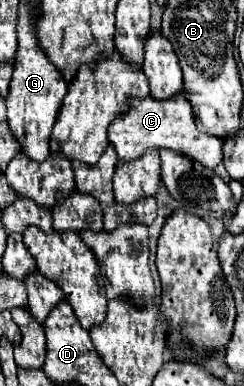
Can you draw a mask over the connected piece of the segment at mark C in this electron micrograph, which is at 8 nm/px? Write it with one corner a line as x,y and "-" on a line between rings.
184,91
176,93
166,101
158,101
150,95
142,97
142,101
138,101
138,105
130,109
130,113
122,113
122,117
114,117
108,129
108,141
114,145
118,157
124,161
136,159
152,147
156,149
170,147
196,161
202,161
210,169
214,169
222,161
222,141
218,141
218,137
210,137
196,129
194,111
190,101
186,101

